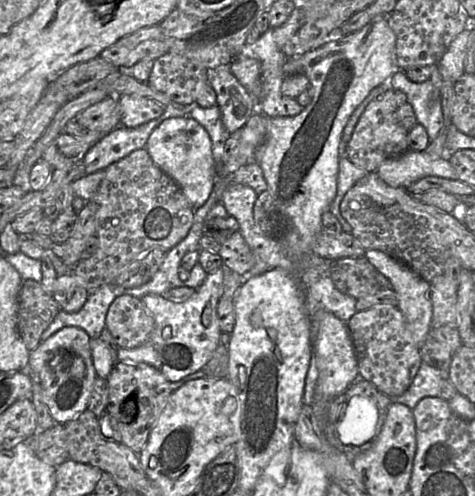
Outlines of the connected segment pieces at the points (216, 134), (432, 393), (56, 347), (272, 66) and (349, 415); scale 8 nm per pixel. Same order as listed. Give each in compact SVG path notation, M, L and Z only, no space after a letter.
M194 105L187 110L187 116L197 121L207 131L212 144L213 158L216 162L217 176L219 176L219 164L224 145L231 135L222 123L219 107L201 108Z
M422 362L409 388L400 396L391 398L391 402L398 402L413 409L423 398L439 397L444 379L448 379L448 371Z
M64 327L30 353L28 369L36 373L49 412L58 424L67 424L88 409L91 392L97 378L91 355L91 338L78 327Z
M296 7L283 25L277 28L269 28L264 34L260 35L256 42L250 45L245 44L238 55L256 59L261 64L262 97L256 101L256 109L266 117L295 116L304 109L296 99L285 96L281 92L281 86L286 77L283 65L287 58L283 54L282 48L298 32L303 25L303 21L303 12Z
M353 396L335 423L334 432L342 444L362 446L376 438L378 418L379 409L373 400Z

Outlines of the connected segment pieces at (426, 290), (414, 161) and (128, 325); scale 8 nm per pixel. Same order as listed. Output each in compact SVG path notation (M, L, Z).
M374 249L365 250L364 256L379 273L390 281L391 288L398 298L398 309L407 322L414 341L421 346L429 337L428 333L432 327L433 306L430 297L430 283L421 278L406 264L382 251Z
M411 149L385 160L375 173L389 186L401 188L407 188L425 176L458 180L458 176L448 160L442 157L432 157L425 151Z
M121 295L109 307L106 328L119 348L133 349L145 344L154 329L154 319L141 299Z

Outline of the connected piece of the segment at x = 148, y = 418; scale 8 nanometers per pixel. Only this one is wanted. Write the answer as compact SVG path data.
M116 362L108 381L106 411L116 420L122 436L122 444L137 455L148 442L150 432L164 410L171 395L170 383L163 374L146 363Z

